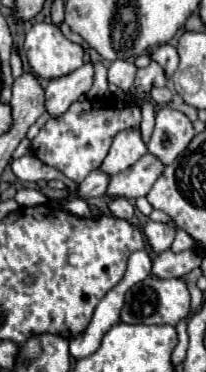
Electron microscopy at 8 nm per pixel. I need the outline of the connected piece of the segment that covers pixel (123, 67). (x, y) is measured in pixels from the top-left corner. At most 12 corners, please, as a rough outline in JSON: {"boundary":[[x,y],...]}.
{"boundary":[[113,61],[107,81],[123,91],[133,87],[137,67]]}

